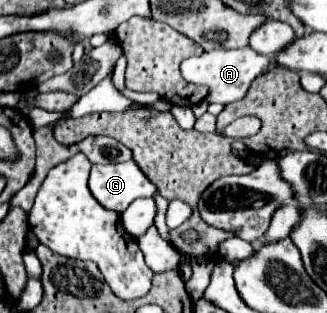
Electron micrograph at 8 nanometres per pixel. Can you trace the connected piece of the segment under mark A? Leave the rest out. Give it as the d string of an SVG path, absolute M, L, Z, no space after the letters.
M243 47L243 49L215 49L215 51L207 51L203 55L185 59L181 63L181 75L189 83L207 85L209 87L209 95L207 95L209 103L233 103L233 101L239 101L239 99L245 97L251 81L255 77L259 77L263 71L267 71L269 63L271 63L269 57L259 55L251 47Z

